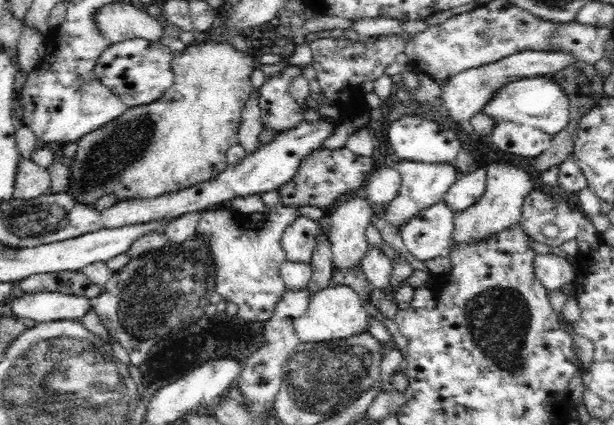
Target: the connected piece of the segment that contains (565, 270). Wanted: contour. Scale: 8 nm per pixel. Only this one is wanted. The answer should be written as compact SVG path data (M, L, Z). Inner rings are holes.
M551 252L535 256L536 278L547 291L561 291L565 283L574 281L577 269L571 258L565 259Z

